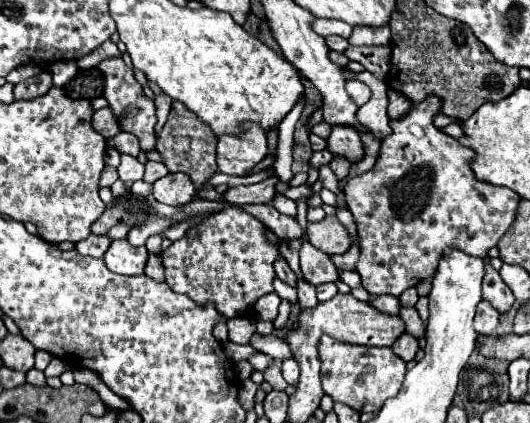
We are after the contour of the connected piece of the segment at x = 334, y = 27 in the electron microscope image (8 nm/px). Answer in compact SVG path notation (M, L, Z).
M316 19L316 33L320 33L322 37L328 35L344 35L344 39L350 39L352 35L352 27L344 21L334 21L334 19Z

